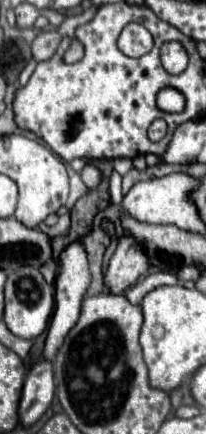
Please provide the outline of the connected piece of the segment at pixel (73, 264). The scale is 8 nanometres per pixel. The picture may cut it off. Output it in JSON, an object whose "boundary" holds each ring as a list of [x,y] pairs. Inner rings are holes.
{"boundary":[[[78,239],[78,241],[72,241],[60,253],[60,269],[58,269],[58,275],[56,275],[56,281],[54,281],[54,301],[56,301],[56,305],[54,305],[54,315],[52,315],[52,321],[50,321],[50,327],[48,327],[48,335],[46,335],[46,343],[44,343],[44,359],[46,361],[54,361],[62,341],[66,339],[70,329],[78,323],[80,305],[82,305],[82,299],[84,299],[88,287],[90,287],[88,257],[86,257],[86,249],[84,249],[82,239]]]}

